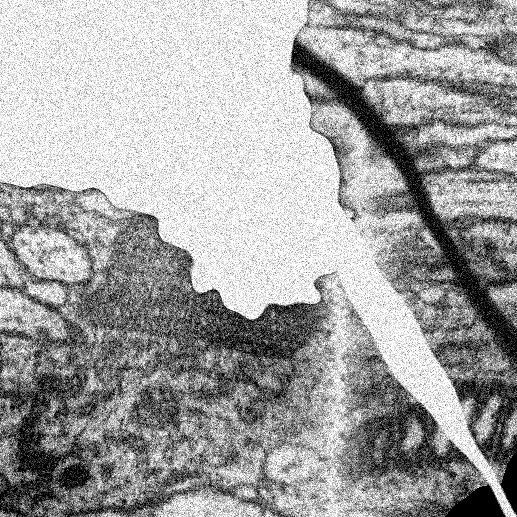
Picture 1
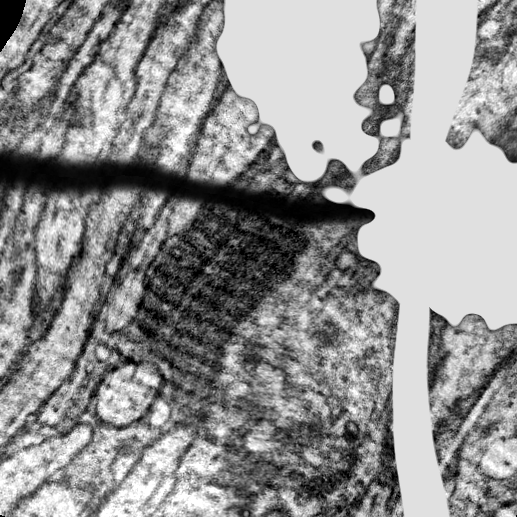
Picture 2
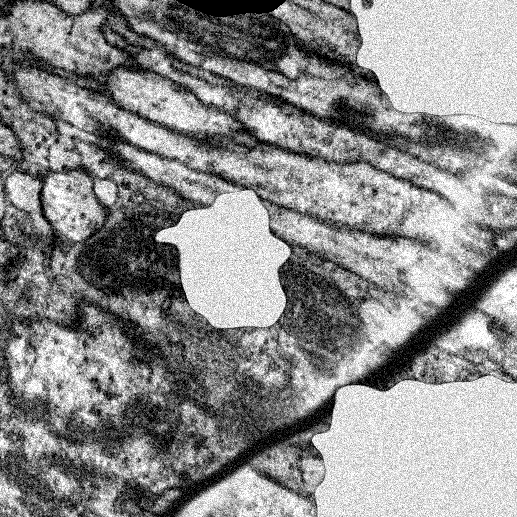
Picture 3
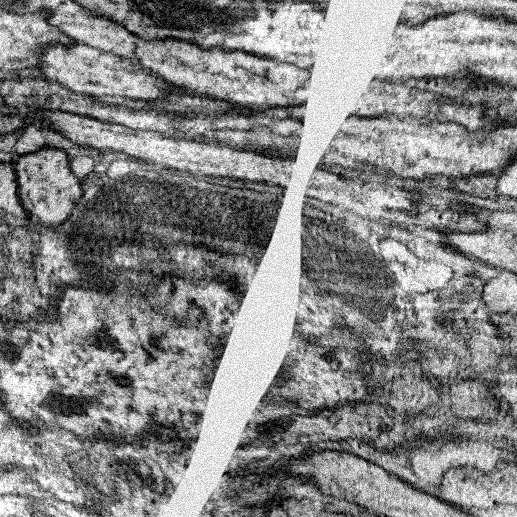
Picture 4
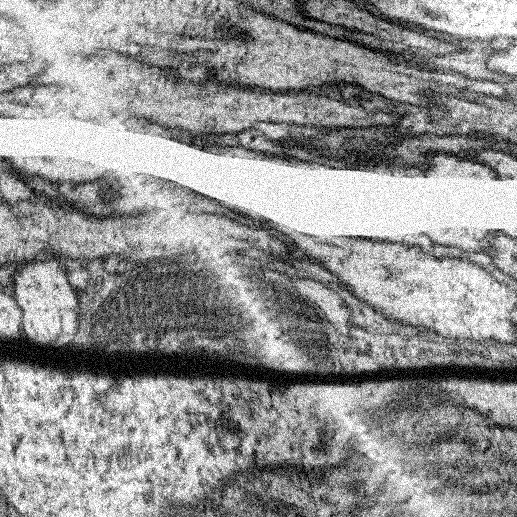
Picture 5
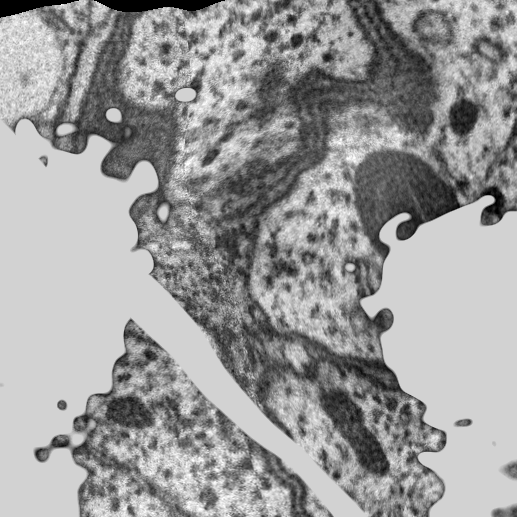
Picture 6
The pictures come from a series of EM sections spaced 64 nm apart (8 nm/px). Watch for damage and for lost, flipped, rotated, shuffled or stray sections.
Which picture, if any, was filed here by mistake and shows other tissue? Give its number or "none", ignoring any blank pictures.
6

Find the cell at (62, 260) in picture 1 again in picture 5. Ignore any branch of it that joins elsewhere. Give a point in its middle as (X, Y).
(52, 316)

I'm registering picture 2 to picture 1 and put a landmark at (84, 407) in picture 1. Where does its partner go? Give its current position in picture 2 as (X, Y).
(295, 407)

